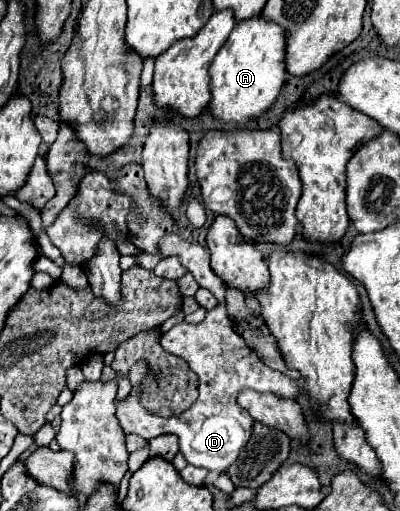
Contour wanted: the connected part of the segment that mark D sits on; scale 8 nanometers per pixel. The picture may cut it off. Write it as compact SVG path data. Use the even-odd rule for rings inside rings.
M218 297L218 305L210 309L204 321L200 321L198 325L190 325L182 321L174 325L170 331L162 333L160 345L164 351L184 357L192 367L192 371L198 375L200 395L196 403L178 417L160 417L146 411L142 407L140 393L142 393L142 381L146 375L152 373L152 369L144 361L138 361L132 367L132 371L124 375L130 381L132 389L126 397L116 401L116 417L120 419L124 433L138 433L144 439L152 439L164 433L178 435L180 451L184 453L186 461L192 463L194 467L204 467L216 473L226 471L238 459L244 445L252 437L256 421L248 411L244 411L236 403L236 397L242 389L254 389L258 393L274 393L284 399L298 397L296 381L264 365L264 361L260 361L256 351L246 345L244 337L236 331L234 319L226 311L224 297Z

